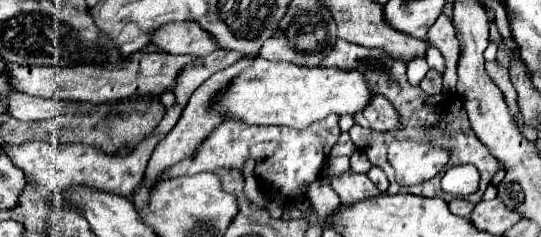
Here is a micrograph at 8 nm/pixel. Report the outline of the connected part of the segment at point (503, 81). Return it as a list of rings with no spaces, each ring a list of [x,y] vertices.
[[[494,60],[494,62],[486,62],[486,72],[488,72],[488,76],[496,82],[496,86],[502,90],[502,94],[504,94],[504,98],[506,98],[506,104],[508,104],[508,108],[510,108],[510,112],[512,112],[512,116],[516,116],[516,114],[518,114],[516,90],[514,90],[514,86],[512,86],[512,82],[510,82],[508,70],[506,70],[498,60]]]

